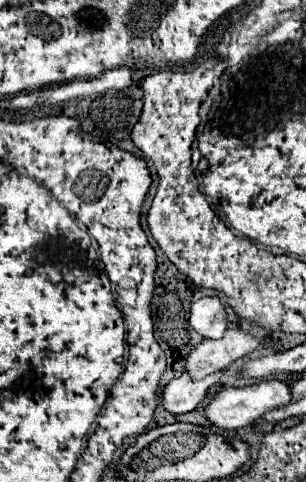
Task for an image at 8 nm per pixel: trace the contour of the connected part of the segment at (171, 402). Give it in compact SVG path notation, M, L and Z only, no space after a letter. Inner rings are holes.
M182 374L180 378L174 378L164 388L164 408L172 414L184 414L198 408L198 404L208 396L208 392L220 384L222 374L212 374L202 380L192 380L190 376Z

